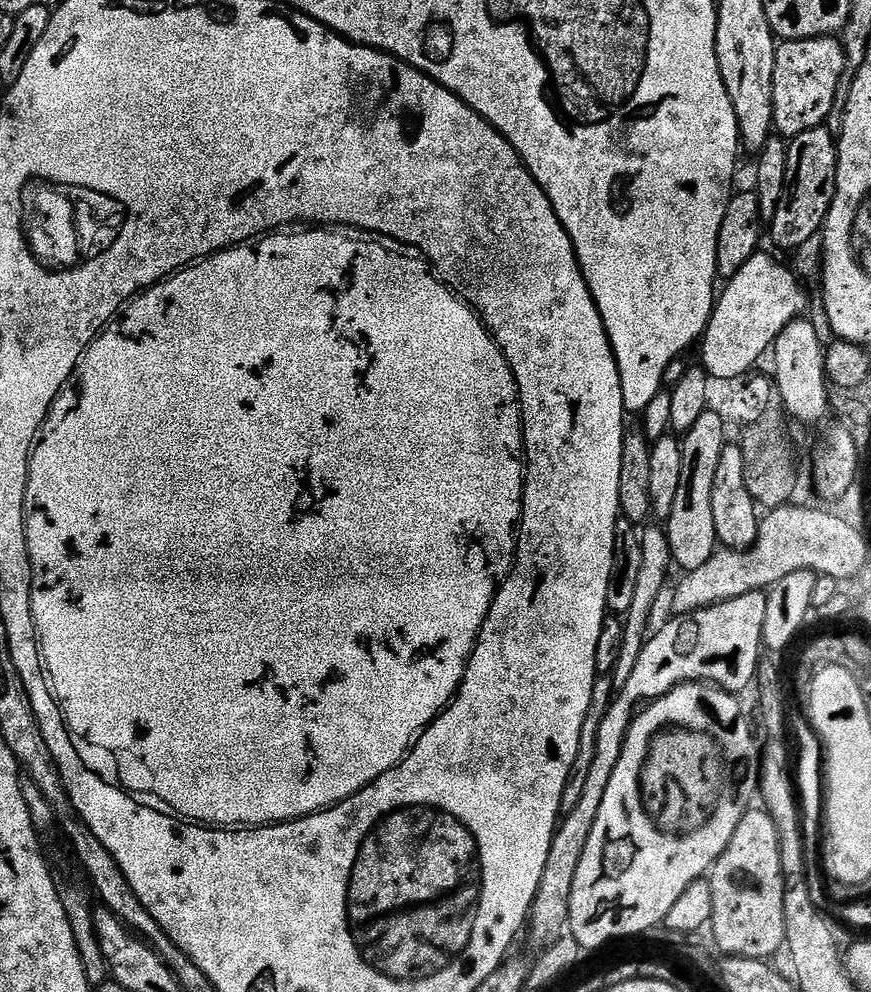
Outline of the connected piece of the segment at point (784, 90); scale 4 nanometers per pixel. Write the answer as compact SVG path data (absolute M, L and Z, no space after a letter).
M815 36L809 40L786 40L777 47L774 62L774 114L772 122L781 137L791 138L806 134L806 130L821 127L838 98L840 79L846 76L844 47L832 36Z

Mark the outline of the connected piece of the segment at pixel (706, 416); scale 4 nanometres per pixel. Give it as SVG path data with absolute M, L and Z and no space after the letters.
M707 411L682 436L682 482L678 482L678 498L674 498L674 510L670 510L666 531L672 551L672 563L684 572L698 570L698 566L710 562L710 558L718 550L710 493L714 486L718 458L722 458L726 443L724 428L726 429L725 420L718 414Z

